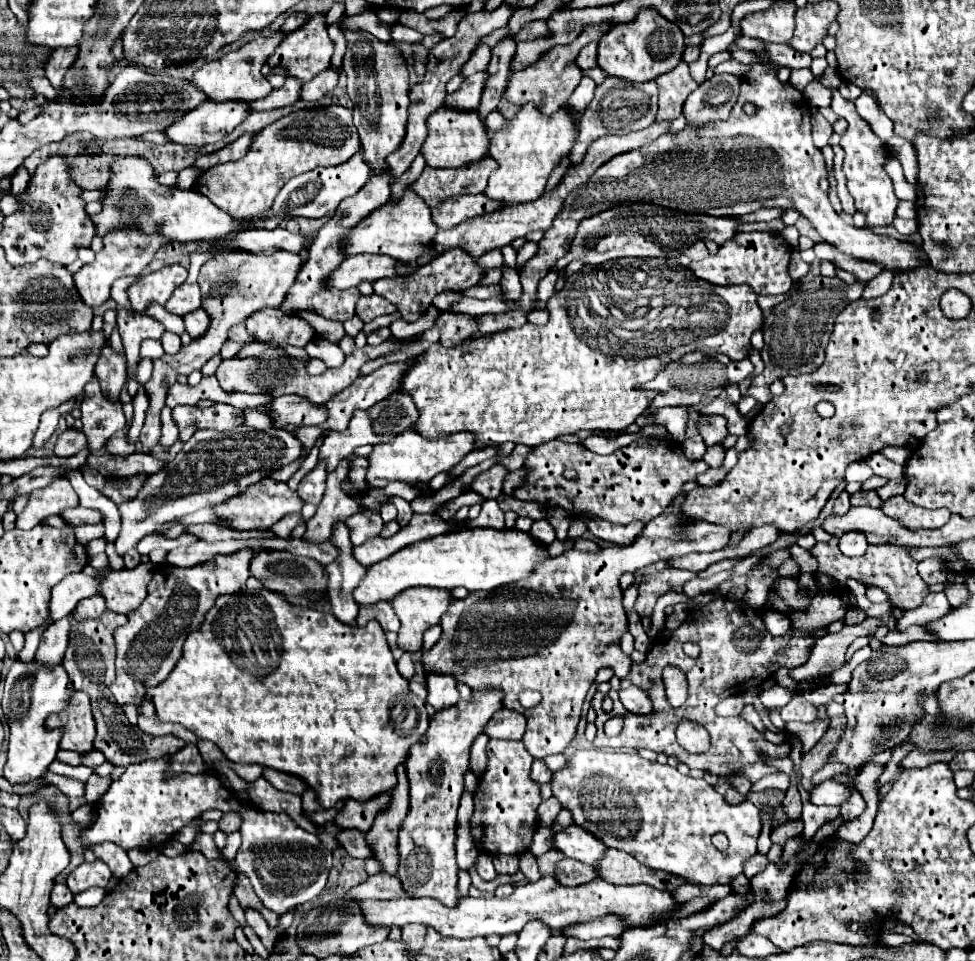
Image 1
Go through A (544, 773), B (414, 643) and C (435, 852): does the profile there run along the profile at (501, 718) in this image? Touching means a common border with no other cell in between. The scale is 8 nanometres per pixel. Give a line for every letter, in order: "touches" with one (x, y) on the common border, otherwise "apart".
A: apart
B: apart
C: touches (490, 718)

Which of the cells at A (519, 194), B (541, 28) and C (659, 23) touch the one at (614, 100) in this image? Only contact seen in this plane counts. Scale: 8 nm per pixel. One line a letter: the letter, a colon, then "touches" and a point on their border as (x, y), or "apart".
A: touches (576, 140)
B: apart
C: touches (631, 81)

